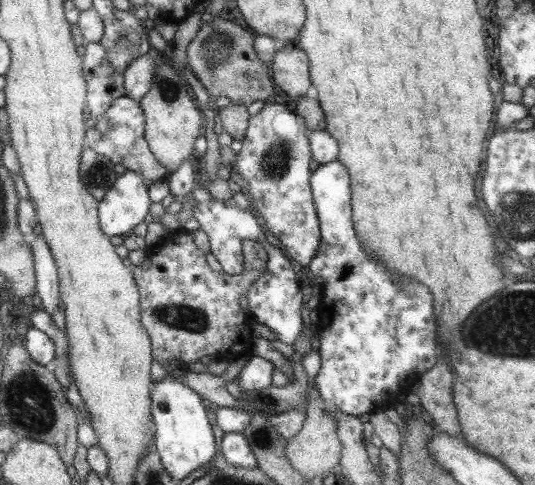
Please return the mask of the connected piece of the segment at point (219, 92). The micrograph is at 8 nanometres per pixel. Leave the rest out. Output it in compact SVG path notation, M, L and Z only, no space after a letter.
M215 16L200 27L187 47L187 61L195 76L207 89L209 98L230 97L234 102L250 107L253 101L268 99L274 93L270 69L254 53L254 37L230 20Z

